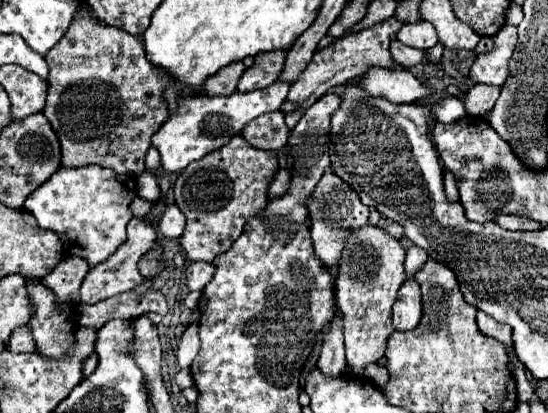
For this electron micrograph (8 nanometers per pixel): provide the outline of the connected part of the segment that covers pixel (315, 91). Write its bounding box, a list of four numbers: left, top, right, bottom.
[281,16,405,114]

